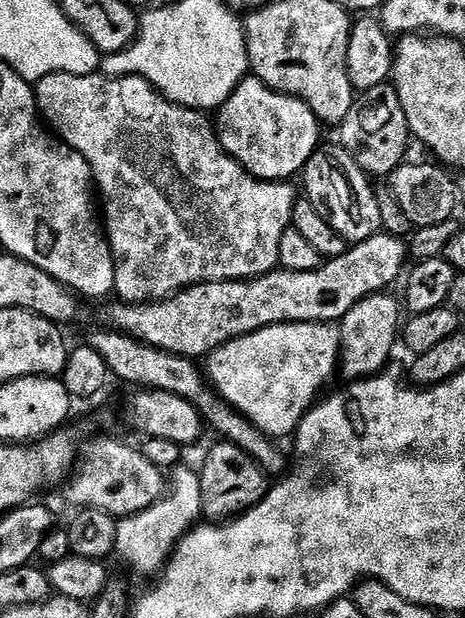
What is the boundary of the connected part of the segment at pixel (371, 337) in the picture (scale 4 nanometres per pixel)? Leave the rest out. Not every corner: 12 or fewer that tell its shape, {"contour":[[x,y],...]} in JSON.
{"contour":[[391,292],[365,296],[341,319],[341,374],[382,371],[400,337]]}

